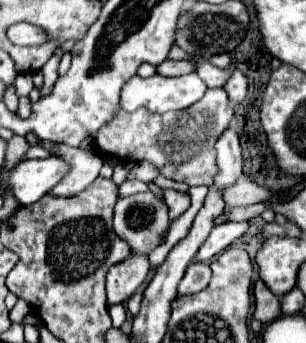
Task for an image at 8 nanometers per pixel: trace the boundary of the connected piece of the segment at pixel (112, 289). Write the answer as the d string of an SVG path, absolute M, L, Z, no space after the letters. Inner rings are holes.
M132 255L130 261L114 265L106 277L108 305L128 301L146 281L148 271L150 271L148 257L138 257L138 255Z

